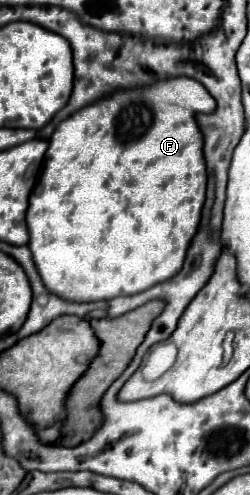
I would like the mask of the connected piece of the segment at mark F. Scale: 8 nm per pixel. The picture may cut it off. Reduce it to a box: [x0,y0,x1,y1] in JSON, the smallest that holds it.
[25,78,216,302]

